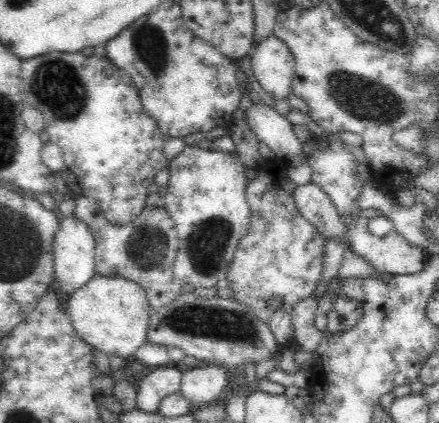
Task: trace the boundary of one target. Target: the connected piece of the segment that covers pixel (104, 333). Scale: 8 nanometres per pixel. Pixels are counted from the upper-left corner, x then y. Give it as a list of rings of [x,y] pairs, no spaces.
[[[95,274],[82,288],[75,290],[66,312],[74,332],[93,349],[102,353],[132,359],[139,346],[147,342],[148,322],[152,310],[146,291],[138,283],[124,277]]]

